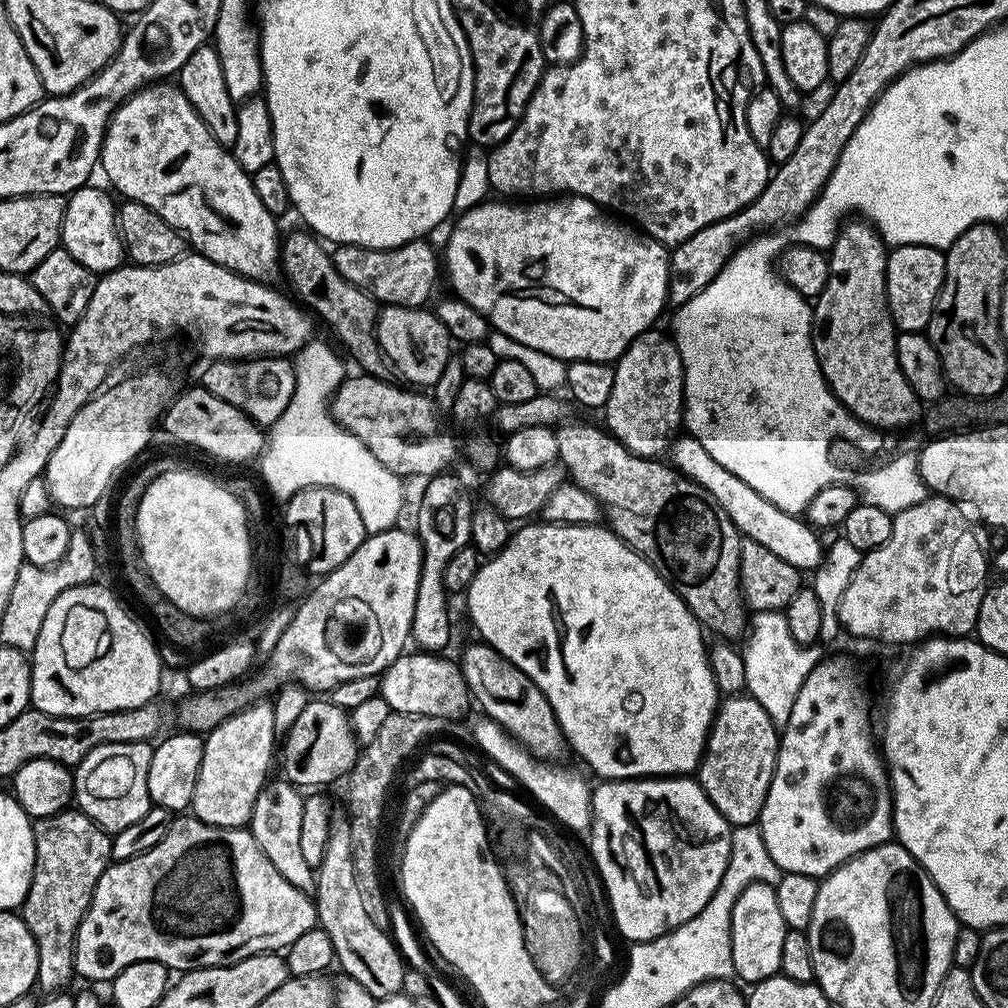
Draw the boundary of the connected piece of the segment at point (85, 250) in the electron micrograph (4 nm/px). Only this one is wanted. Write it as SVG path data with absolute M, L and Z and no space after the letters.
M85 186L67 197L64 221L60 227L60 244L73 258L78 258L86 270L94 274L113 272L125 263L124 241L116 227L117 205L100 188Z

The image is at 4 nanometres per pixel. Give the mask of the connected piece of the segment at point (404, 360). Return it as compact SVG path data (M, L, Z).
M385 305L377 315L376 338L385 357L394 362L409 385L430 388L437 382L452 355L452 339L446 326L426 308Z

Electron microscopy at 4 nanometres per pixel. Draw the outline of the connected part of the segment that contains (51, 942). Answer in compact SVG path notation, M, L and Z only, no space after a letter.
M79 810L56 812L33 823L34 870L22 915L38 946L39 991L56 994L74 980L72 959L76 953L78 926L92 901L98 878L113 863L112 836Z

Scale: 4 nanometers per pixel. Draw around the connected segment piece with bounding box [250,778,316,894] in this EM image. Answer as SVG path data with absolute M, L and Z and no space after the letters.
M275 780L265 784L258 794L258 802L254 802L250 821L252 837L258 842L262 854L270 858L274 870L278 870L278 874L282 874L282 878L286 878L290 886L309 894L315 893L316 873L310 862L302 858L302 810L305 797L287 780Z

